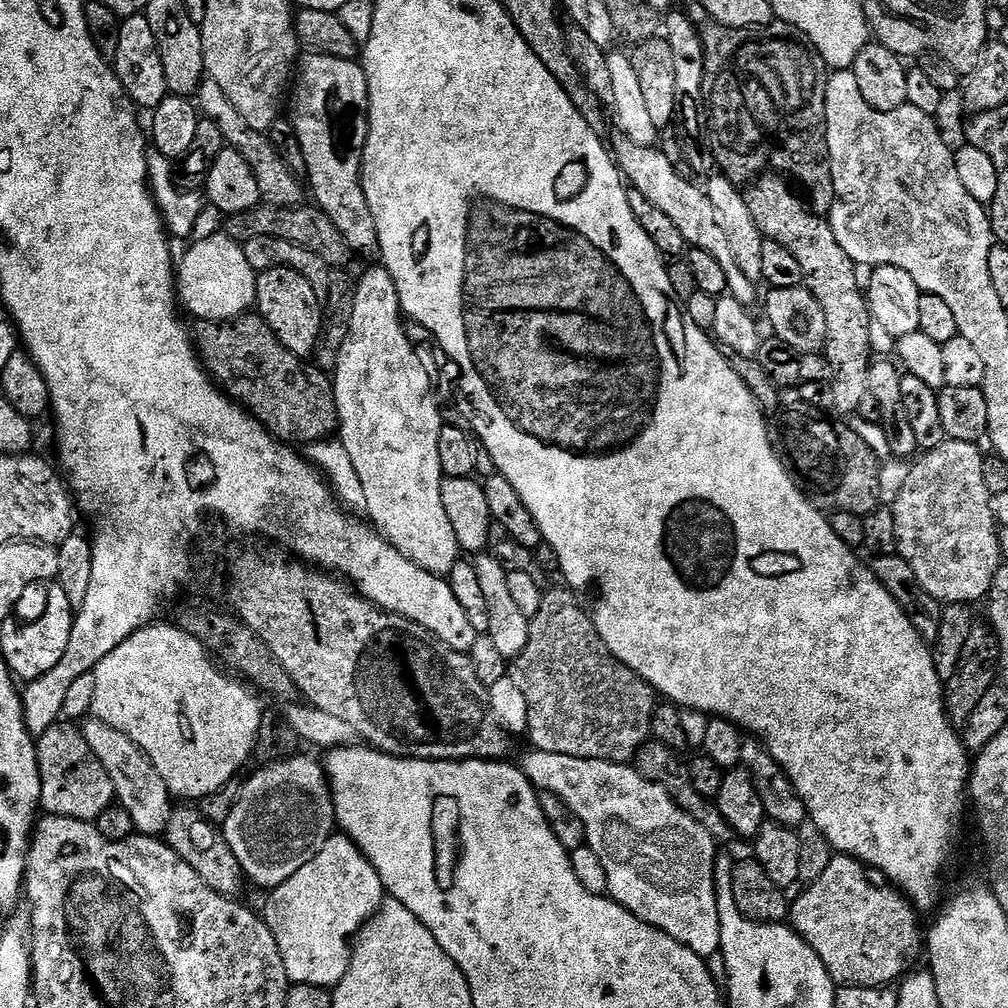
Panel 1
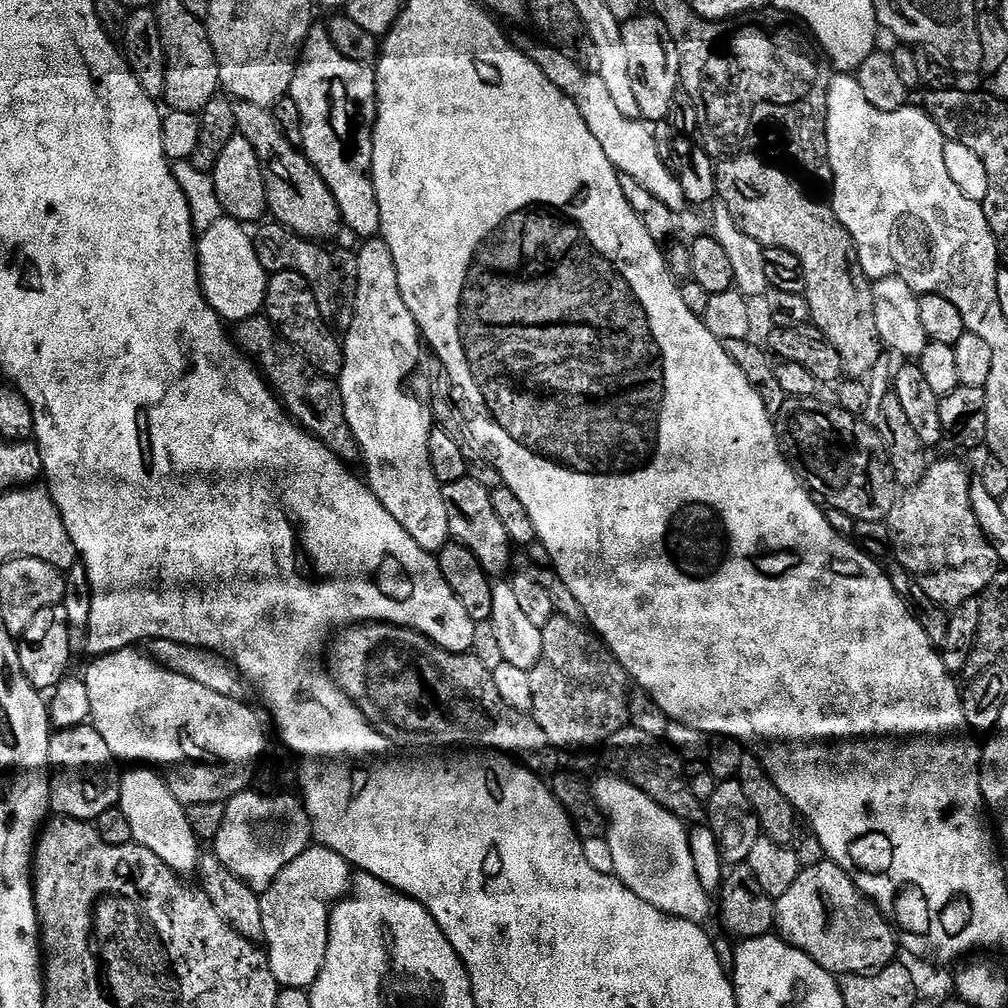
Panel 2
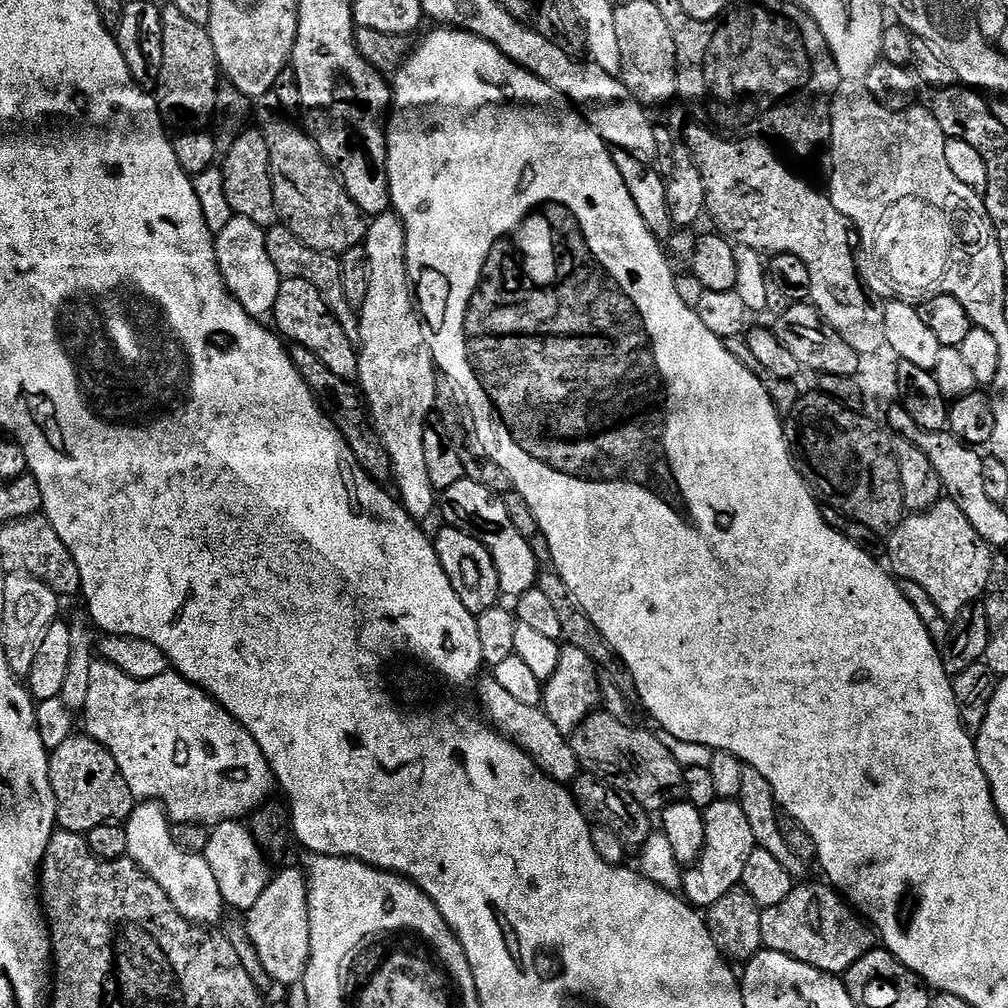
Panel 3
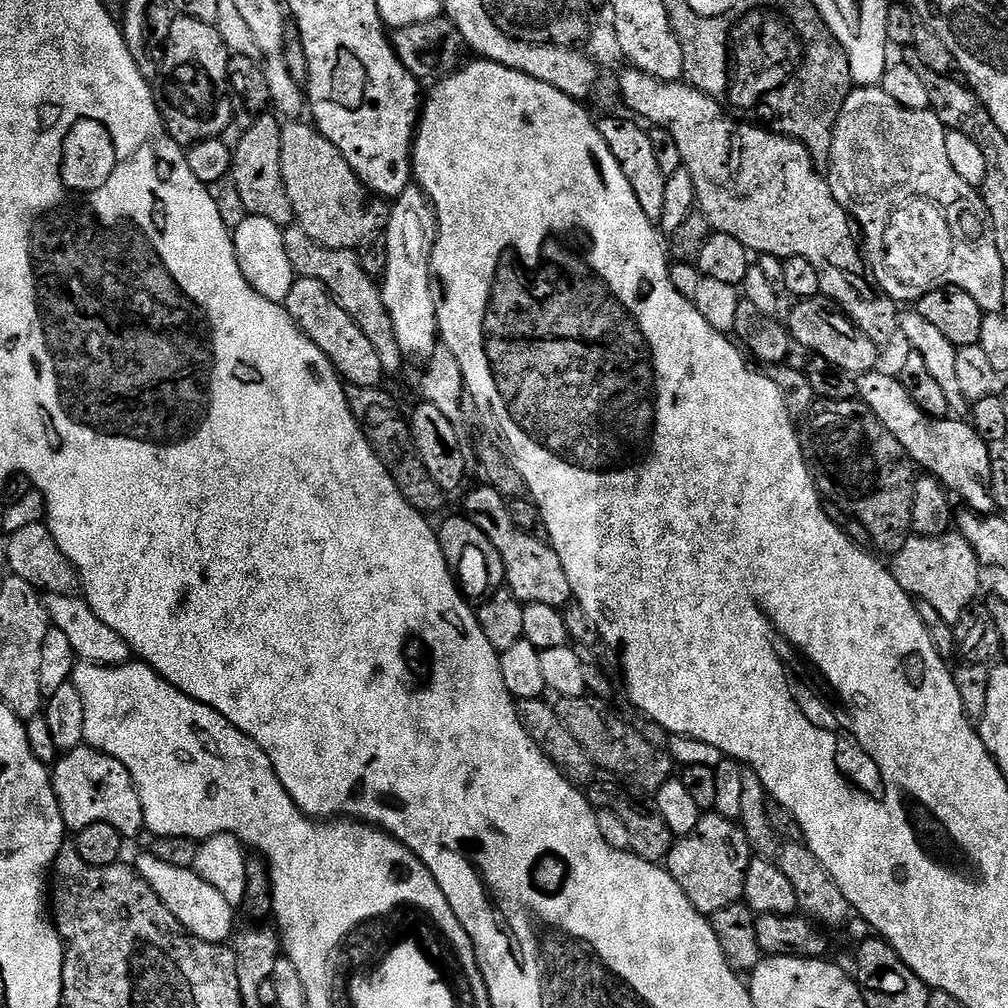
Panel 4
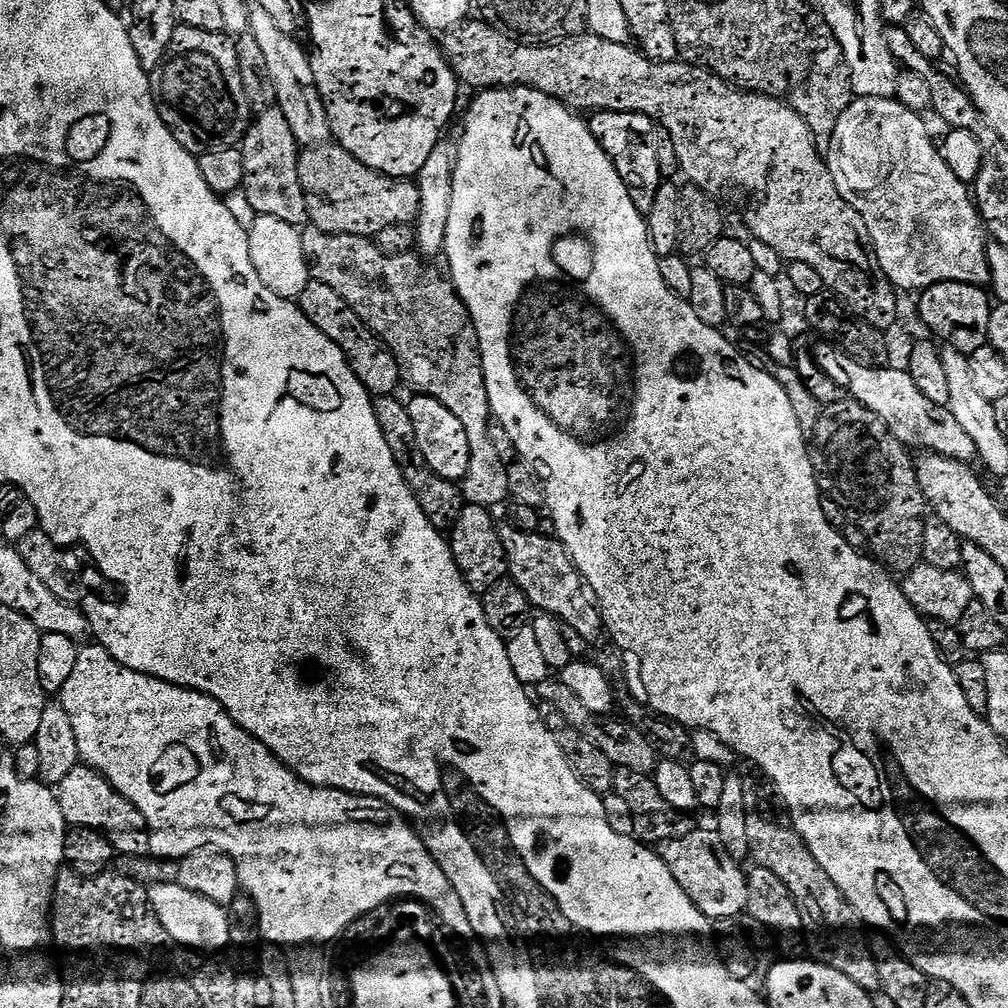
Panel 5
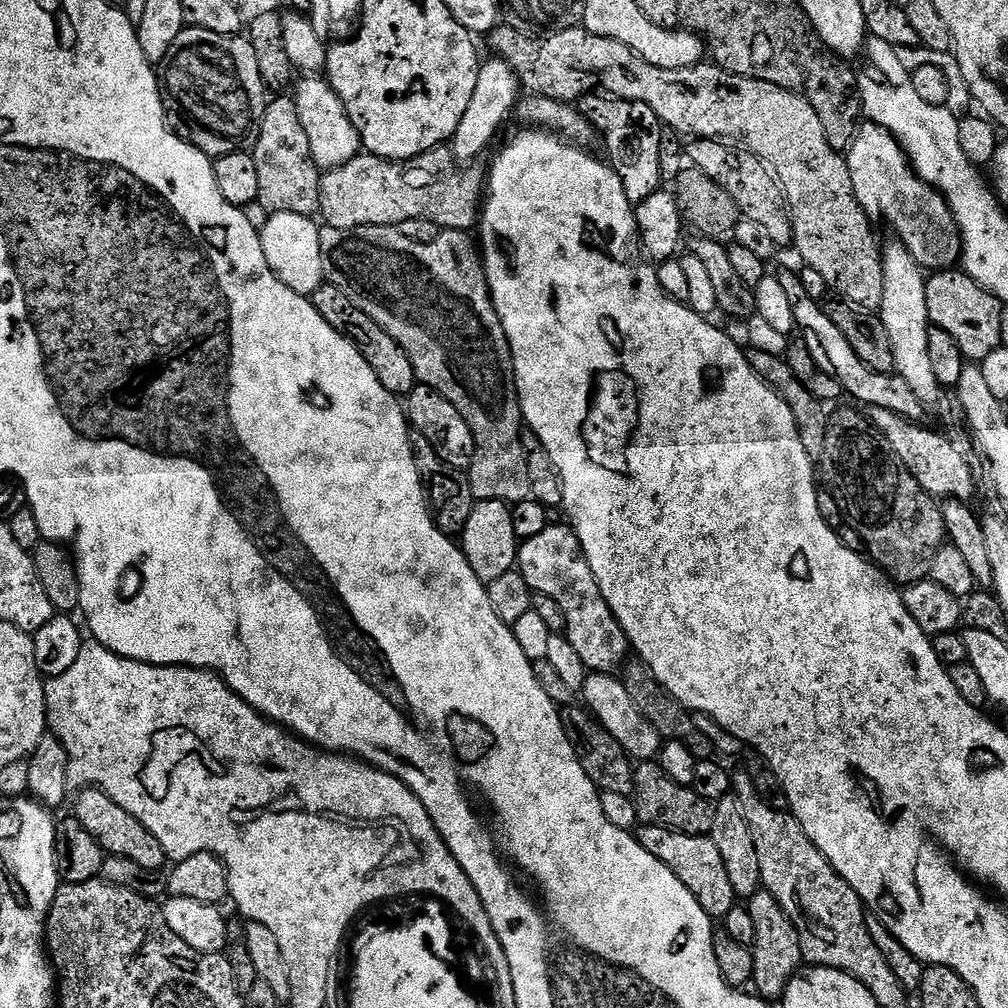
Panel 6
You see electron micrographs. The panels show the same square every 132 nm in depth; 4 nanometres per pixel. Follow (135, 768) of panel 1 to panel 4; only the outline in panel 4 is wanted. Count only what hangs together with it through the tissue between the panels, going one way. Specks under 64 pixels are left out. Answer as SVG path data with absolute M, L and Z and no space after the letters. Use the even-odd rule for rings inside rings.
M140 856L134 861L134 867L140 877L152 887L154 894L162 898L166 910L170 910L170 914L178 918L178 922L189 934L215 944L223 944L229 939L228 935L233 935L234 909L230 902L226 902L226 898L222 898L222 894L218 894L218 890L214 890L214 886L210 886L210 882L203 880L191 867L179 868L160 856Z

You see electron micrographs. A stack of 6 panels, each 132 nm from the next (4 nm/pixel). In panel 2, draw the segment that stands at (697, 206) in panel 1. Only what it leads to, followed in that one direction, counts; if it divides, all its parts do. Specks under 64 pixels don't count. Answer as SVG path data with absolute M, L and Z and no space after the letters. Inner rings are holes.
M528 40L522 44L523 51L528 53L528 57L542 70L542 74L546 74L546 78L550 78L550 82L554 82L554 86L558 86L558 90L562 90L562 94L566 94L566 98L570 98L574 102L574 106L578 106L578 114L582 114L582 118L586 118L586 126L590 126L590 134L594 134L594 138L598 138L598 146L602 146L606 158L610 158L617 173L630 174L630 178L635 178L639 184L646 186L646 190L650 190L650 194L654 194L654 198L658 198L658 202L670 206L670 210L674 213L683 213L683 208L689 207L688 199L686 194L682 194L682 186L678 186L678 178L672 175L672 169L668 167L662 150L660 154L660 148L656 145L651 130L648 129L651 127L643 119L631 120L626 118L626 114L621 114L618 106L612 100L606 82L602 82L599 72L587 72L581 64L575 64L566 54L562 54L547 43L539 43L535 44L534 41Z

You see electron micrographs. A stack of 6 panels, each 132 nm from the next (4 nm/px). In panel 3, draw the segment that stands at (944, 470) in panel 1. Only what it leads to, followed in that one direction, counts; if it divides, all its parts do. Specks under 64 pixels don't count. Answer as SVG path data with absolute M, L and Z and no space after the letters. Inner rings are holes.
M942 498L928 511L907 515L903 523L889 535L887 540L889 540L889 561L887 560L887 563L890 565L891 571L901 581L918 582L918 586L922 586L922 590L926 590L926 594L930 594L934 606L938 606L945 621L955 620L958 614L962 614L962 610L966 610L966 606L977 603L983 597L986 582L990 582L990 566L994 550L970 524L970 520L966 518L966 514L962 512L957 501Z

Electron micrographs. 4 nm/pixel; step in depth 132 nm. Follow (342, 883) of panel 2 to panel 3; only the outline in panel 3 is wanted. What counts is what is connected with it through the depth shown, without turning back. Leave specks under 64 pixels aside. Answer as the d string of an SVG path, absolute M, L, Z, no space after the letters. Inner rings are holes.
M285 867L269 879L262 898L254 902L247 912L248 929L246 935L254 942L254 950L266 966L266 974L283 986L301 983L304 971L310 962L310 914L308 913L308 877L303 871Z

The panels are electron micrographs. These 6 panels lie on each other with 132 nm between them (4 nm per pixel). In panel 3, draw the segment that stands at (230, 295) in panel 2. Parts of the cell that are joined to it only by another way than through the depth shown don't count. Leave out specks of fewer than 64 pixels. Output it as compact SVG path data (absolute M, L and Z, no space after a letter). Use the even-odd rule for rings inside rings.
M233 215L226 230L215 233L216 257L219 260L220 273L232 296L251 316L264 318L269 315L278 302L278 286L282 277L266 252L265 229L259 228L250 218Z

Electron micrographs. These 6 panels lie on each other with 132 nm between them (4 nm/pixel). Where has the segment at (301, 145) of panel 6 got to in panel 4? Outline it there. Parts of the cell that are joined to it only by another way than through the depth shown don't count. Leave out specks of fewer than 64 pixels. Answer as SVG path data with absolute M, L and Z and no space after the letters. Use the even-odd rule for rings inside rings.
M265 114L239 134L240 141L235 141L232 153L230 175L234 186L238 186L242 206L246 206L249 216L270 218L270 222L281 226L293 223L296 219L294 206L290 206L290 194L286 194L286 182L282 182L281 121L275 115Z

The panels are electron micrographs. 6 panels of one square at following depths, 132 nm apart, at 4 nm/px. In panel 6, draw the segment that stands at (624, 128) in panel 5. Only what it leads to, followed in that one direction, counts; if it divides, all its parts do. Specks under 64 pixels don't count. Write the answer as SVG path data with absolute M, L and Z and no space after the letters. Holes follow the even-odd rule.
M607 94L584 96L578 102L580 112L592 124L593 129L604 139L608 151L607 163L618 174L622 190L632 205L641 204L650 194L661 191L660 155L662 149L656 145L656 136L662 131L658 114L643 102L618 100Z

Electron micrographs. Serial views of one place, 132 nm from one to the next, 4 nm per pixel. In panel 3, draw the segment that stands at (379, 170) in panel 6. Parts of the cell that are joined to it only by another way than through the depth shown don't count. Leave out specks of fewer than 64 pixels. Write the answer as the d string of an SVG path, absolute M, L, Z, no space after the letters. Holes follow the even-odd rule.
M272 112L262 113L258 128L263 132L270 150L274 202L282 223L306 246L319 252L343 254L363 244L369 225L364 211L352 201L335 168L322 155L311 135L299 123L291 124L283 120L288 118L280 116Z

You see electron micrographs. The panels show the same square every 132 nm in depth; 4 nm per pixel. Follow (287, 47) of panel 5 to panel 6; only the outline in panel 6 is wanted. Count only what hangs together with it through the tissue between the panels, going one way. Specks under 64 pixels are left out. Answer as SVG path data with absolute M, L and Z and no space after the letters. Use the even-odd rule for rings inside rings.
M316 74L303 77L300 85L295 85L294 99L298 110L298 122L302 122L302 130L306 130L306 138L310 138L310 154L314 154L316 167L321 170L337 168L361 155L360 135L350 122L338 94L327 79Z

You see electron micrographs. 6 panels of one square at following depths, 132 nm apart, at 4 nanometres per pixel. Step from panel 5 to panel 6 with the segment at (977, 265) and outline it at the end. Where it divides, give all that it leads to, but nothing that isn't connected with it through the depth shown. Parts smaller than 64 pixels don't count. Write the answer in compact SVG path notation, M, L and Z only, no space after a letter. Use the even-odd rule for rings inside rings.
M871 122L861 123L856 137L852 139L852 145L848 147L846 159L850 170L850 182L854 186L854 194L860 205L863 206L869 217L881 216L892 227L892 232L896 235L893 237L906 246L908 253L918 261L921 268L925 270L948 270L955 265L952 264L955 260L957 263L961 259L960 228L956 225L956 219L952 217L950 206L944 201L944 195L936 188L929 186L912 169L912 164L904 152L904 147L888 133L887 128Z

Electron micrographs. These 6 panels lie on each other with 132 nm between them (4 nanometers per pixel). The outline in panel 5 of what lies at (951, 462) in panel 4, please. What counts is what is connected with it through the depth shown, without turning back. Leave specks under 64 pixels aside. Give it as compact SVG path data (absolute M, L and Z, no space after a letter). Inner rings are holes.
M820 342L814 351L814 359L827 376L832 379L837 389L845 388L847 395L856 400L866 410L878 414L878 418L905 446L913 446L921 440L925 449L940 452L943 456L959 457L960 452L969 451L970 441L962 426L956 424L956 419L947 407L936 405L914 384L909 371L894 370L887 366L871 368L868 364L859 364L853 353L832 342Z

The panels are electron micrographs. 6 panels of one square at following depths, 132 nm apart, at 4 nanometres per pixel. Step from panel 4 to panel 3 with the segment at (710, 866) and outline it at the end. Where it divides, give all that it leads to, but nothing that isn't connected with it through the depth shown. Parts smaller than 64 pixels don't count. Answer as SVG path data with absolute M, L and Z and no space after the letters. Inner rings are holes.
M717 798L709 808L703 809L703 813L706 822L706 846L695 864L683 873L682 892L689 904L700 910L707 910L714 902L718 902L718 898L741 887L746 862L758 845L754 830L746 818L746 810L742 810L739 799Z

